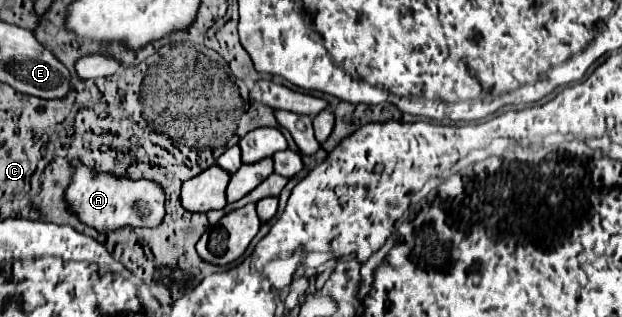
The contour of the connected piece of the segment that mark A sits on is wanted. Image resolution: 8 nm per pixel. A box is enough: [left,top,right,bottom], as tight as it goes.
[65,162,165,234]

